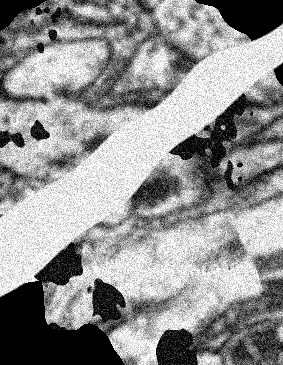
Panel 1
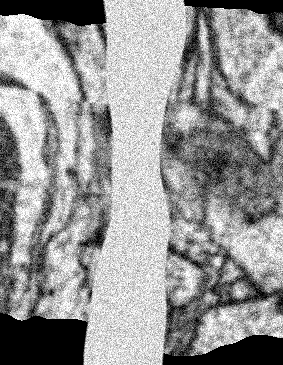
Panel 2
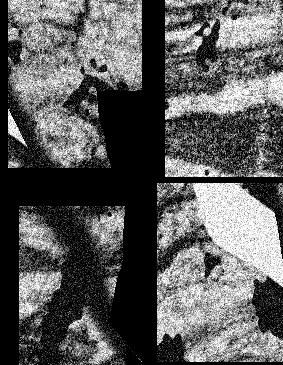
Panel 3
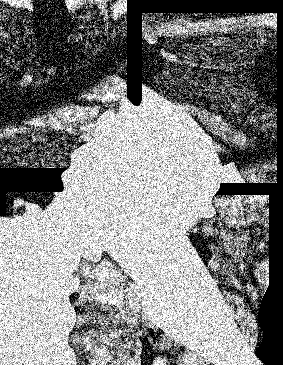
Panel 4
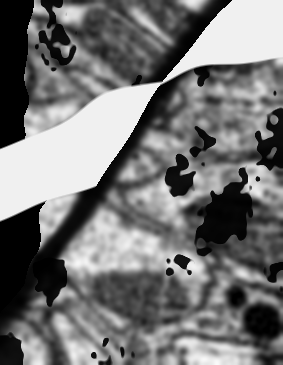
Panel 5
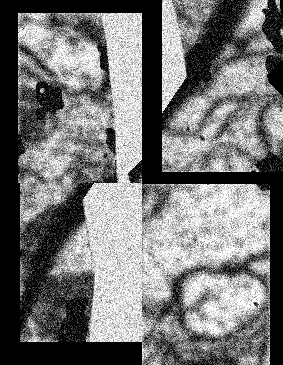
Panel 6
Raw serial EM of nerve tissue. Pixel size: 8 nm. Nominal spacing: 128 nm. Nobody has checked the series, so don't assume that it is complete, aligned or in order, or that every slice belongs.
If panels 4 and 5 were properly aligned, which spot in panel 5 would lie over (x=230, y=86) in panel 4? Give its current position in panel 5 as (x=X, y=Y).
(x=110, y=24)

